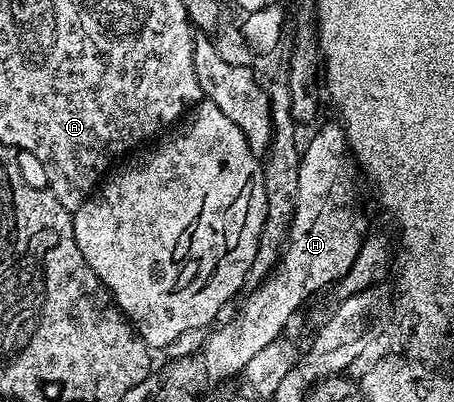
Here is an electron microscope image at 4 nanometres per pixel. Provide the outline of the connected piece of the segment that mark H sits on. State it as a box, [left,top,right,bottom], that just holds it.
[202,121,368,382]

